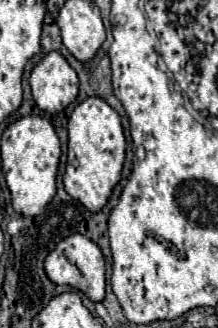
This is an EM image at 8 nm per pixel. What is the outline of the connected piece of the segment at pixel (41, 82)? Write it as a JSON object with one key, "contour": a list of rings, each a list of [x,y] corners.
{"contour":[[[52,51],[32,69],[30,87],[42,111],[60,113],[78,97],[78,75],[60,53]]]}

